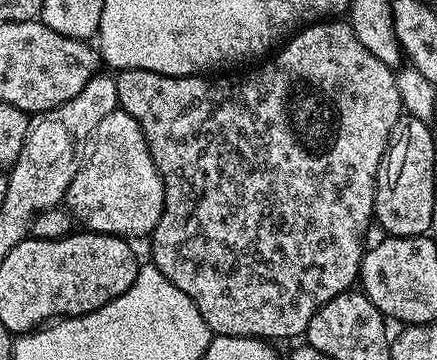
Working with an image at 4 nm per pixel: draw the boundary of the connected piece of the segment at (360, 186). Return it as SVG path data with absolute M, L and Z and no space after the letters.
M340 18L309 24L300 29L260 66L257 72L250 73L245 80L236 80L233 84L228 80L220 81L204 76L154 74L141 68L117 71L114 79L118 90L116 103L119 111L130 114L130 118L134 118L138 126L142 126L150 156L154 158L154 164L164 183L162 218L158 218L158 226L150 237L151 263L162 270L162 274L166 274L166 278L170 278L170 282L174 282L174 286L182 290L182 294L192 299L194 306L198 306L198 314L202 314L206 326L210 326L213 334L255 336L258 340L277 342L276 340L288 340L291 336L303 337L310 326L310 318L314 318L319 308L326 306L330 298L349 291L357 283L360 263L366 251L364 235L368 232L368 223L371 225L374 220L372 207L378 166L384 161L390 130L394 130L394 122L398 122L402 114L402 105L396 85L396 72L378 62L378 58L374 58L374 54L370 54L370 50L366 50L366 46L362 46L358 38L354 38L351 24Z

